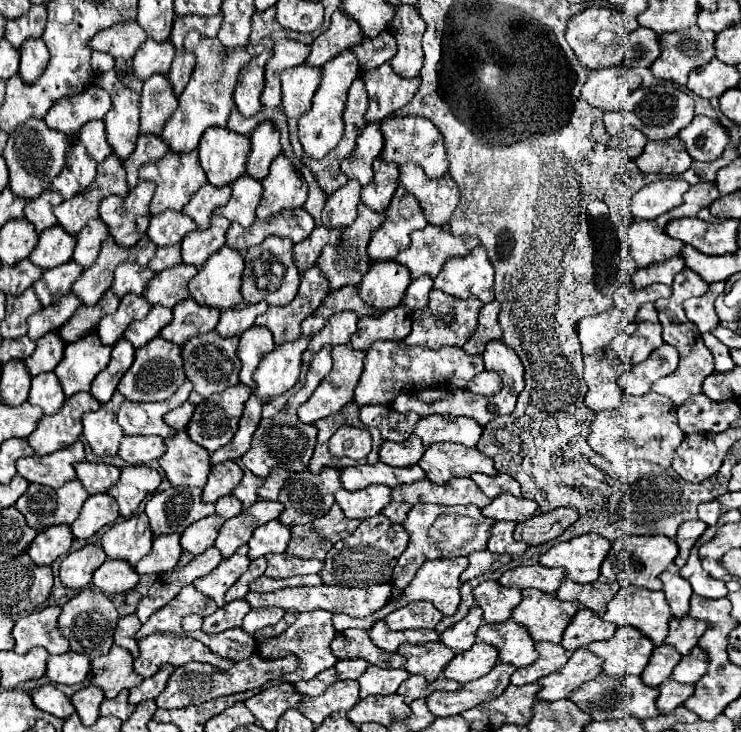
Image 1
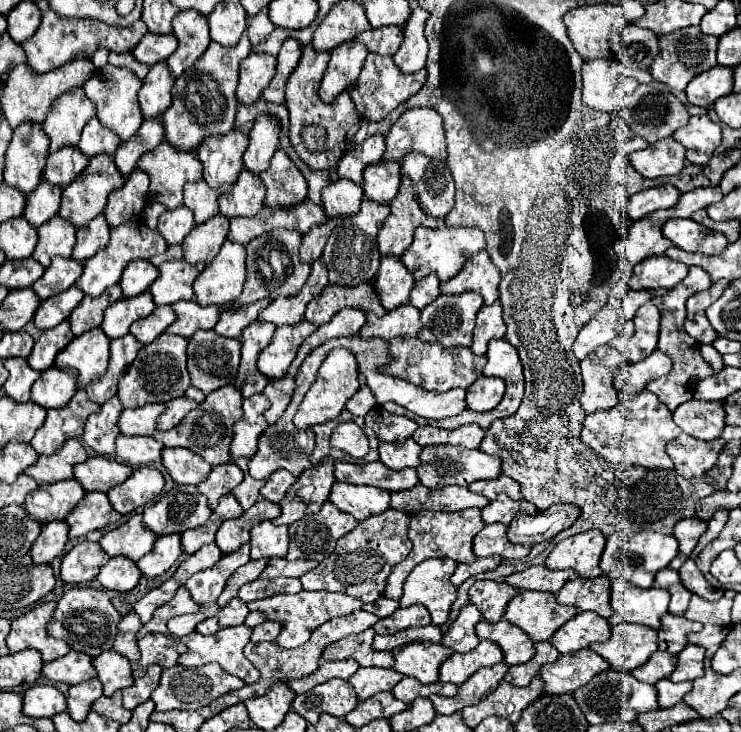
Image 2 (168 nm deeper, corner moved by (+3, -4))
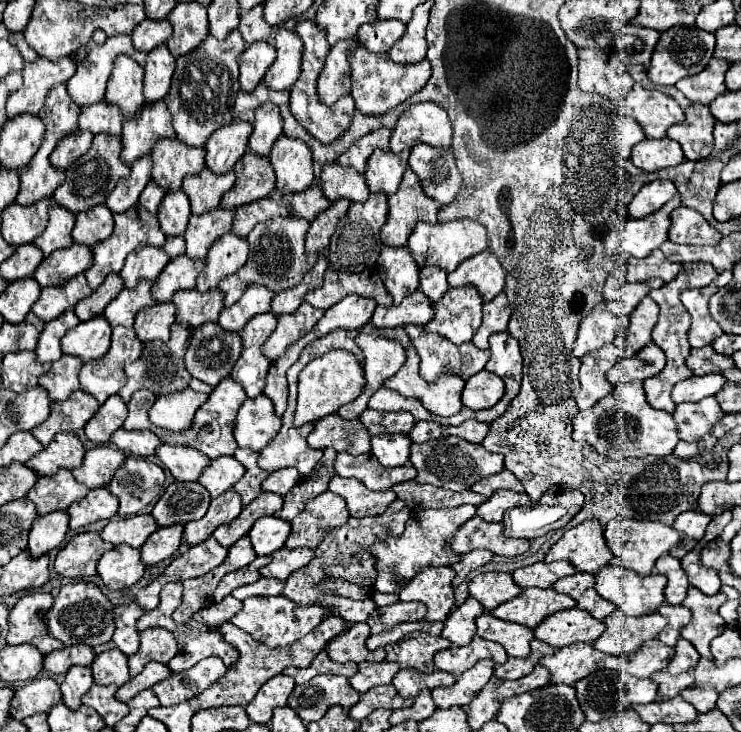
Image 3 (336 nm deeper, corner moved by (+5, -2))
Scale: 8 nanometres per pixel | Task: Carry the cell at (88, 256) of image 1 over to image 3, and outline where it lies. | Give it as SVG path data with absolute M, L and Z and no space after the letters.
M98 205L90 211L84 211L82 215L76 215L72 239L74 243L82 243L94 249L98 243L110 237L112 227L114 227L114 219L110 209L106 205Z

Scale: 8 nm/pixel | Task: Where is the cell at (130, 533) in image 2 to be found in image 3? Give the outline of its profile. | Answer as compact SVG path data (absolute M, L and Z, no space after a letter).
M134 515L134 517L126 517L126 519L112 519L104 527L102 539L112 545L126 543L134 549L140 549L144 545L144 541L156 529L158 529L158 525L154 523L152 515Z

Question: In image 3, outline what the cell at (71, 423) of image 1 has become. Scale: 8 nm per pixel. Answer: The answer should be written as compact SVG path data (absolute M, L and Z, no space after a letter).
M74 391L70 399L52 403L50 417L42 425L38 425L32 435L46 447L58 433L78 433L98 411L98 407L100 405L92 395Z

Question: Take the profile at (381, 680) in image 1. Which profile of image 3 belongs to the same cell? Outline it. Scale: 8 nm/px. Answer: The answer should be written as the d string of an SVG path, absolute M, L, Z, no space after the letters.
M364 661L358 665L358 673L350 679L350 685L358 691L364 693L376 685L388 685L392 683L394 675L400 671L398 663L390 663L390 661L382 661L382 663L370 663Z

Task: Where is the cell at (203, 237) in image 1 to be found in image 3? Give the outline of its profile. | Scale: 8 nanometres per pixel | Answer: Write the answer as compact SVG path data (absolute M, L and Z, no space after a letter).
M216 207L206 215L192 215L184 231L186 255L190 259L206 259L212 243L232 229L232 221L234 221L234 211L222 207Z

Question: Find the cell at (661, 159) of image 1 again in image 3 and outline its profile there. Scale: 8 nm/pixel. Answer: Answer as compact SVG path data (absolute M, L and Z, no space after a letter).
M644 139L632 151L632 163L642 171L658 171L664 167L680 165L684 151L674 139Z

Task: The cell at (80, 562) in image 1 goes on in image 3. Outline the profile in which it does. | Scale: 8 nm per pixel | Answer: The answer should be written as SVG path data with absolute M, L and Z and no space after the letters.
M78 533L74 535L64 549L58 551L56 571L68 579L84 579L96 573L96 565L100 557L110 549L106 541L102 541L100 533Z

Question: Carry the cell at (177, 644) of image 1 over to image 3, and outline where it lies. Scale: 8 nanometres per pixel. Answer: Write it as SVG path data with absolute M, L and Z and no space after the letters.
M146 629L140 633L140 649L132 657L128 657L130 675L136 677L148 661L168 663L178 653L178 643L174 635L166 629Z

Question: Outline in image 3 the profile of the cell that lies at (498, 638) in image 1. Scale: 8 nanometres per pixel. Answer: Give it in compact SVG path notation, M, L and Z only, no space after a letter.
M482 613L480 617L476 617L476 633L488 641L500 643L510 657L530 655L530 641L534 635L528 627L510 621L500 621L490 613Z

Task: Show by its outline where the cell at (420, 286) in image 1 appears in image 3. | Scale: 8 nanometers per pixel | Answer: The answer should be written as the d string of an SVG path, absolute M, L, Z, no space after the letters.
M422 267L420 269L420 291L432 303L442 299L442 295L448 291L446 271L442 271L440 267Z

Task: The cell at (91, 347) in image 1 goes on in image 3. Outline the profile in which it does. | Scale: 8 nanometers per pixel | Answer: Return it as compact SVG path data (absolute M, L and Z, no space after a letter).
M104 315L78 323L78 327L70 329L68 335L62 337L62 353L80 357L84 363L100 361L110 349L110 331L112 329Z

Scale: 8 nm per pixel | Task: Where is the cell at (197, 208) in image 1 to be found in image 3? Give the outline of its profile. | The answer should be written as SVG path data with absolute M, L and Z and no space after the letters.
M206 169L186 177L182 189L190 199L192 215L202 215L218 207L222 195L234 185L234 179L234 171L228 171L226 175L214 175Z

